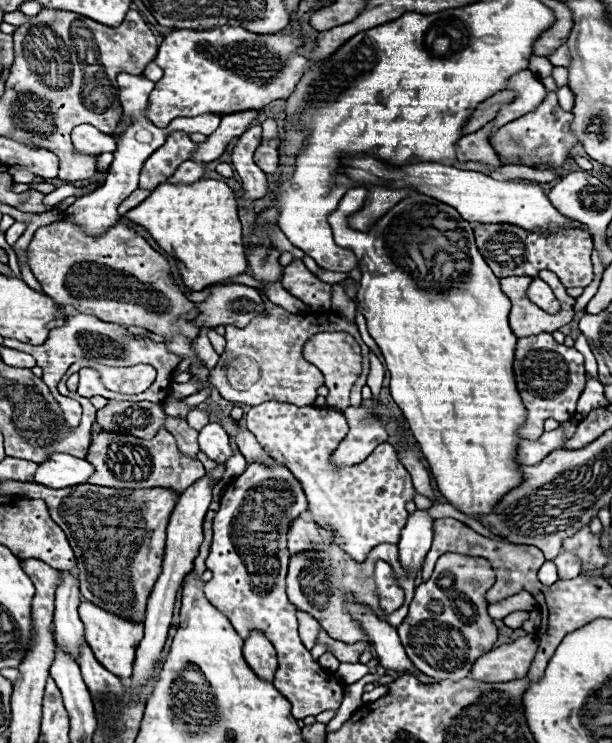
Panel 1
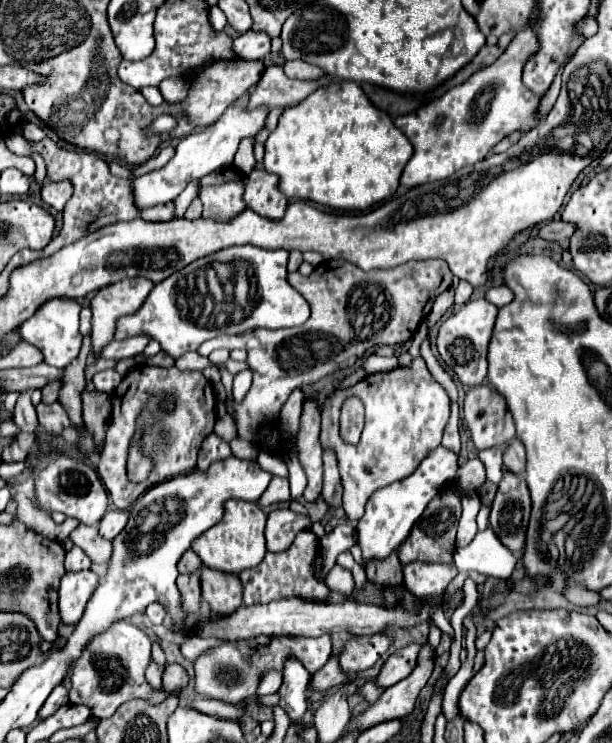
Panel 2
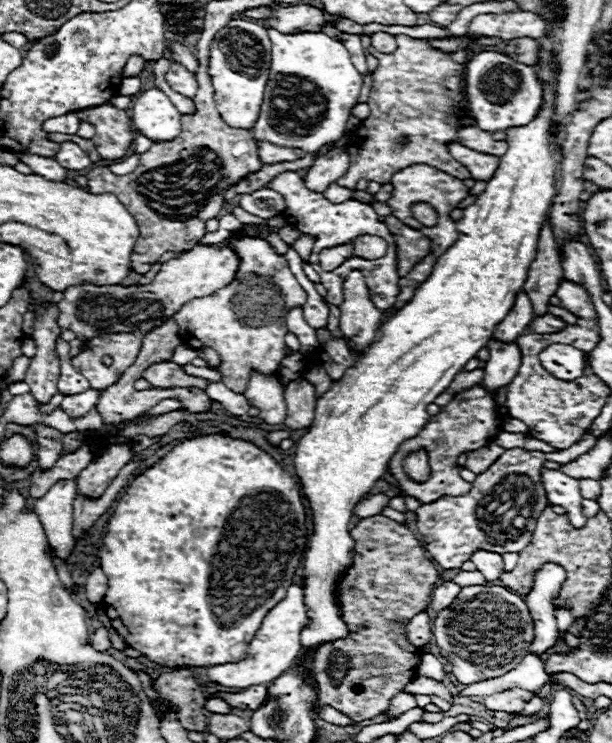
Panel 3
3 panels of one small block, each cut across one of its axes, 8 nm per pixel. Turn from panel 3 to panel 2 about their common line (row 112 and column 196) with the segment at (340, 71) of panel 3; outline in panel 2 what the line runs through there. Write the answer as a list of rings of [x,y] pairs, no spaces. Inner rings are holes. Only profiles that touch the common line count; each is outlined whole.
[[[246,244],[224,248],[194,260],[186,268],[156,284],[136,314],[118,320],[116,340],[148,334],[152,340],[160,342],[166,354],[180,358],[188,350],[198,350],[202,342],[218,334],[302,326],[310,316],[310,306],[302,294],[288,284],[288,256],[290,252],[286,250],[262,250]],[[238,286],[246,286],[246,298],[242,298],[242,288]]]

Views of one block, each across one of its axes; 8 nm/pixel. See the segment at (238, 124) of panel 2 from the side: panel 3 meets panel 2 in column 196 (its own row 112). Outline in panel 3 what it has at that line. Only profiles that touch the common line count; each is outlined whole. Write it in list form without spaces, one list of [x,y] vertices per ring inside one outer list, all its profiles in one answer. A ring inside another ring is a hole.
[[[158,88],[142,92],[132,112],[132,126],[152,142],[170,142],[180,134],[180,112]]]

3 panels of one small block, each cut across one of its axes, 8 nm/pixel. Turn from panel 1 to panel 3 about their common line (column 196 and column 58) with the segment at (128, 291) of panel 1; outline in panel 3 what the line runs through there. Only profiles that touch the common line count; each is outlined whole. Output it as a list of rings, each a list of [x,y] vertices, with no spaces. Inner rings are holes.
[[[48,304],[36,310],[32,340],[36,342],[36,356],[30,358],[24,382],[30,386],[30,394],[38,404],[48,404],[58,392],[56,384],[60,378],[60,362],[56,354],[56,338],[62,328],[56,324],[58,306]]]

